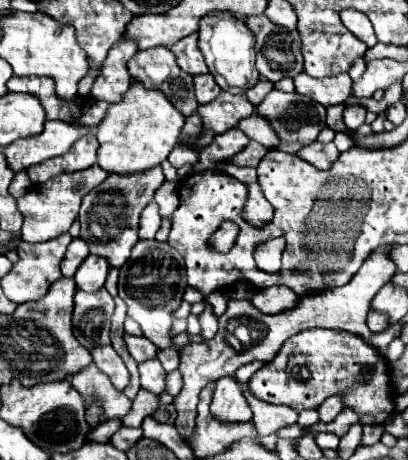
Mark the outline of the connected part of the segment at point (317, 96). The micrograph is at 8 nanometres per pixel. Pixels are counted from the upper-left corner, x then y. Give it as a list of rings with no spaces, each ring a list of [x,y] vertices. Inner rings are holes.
[[[301,72],[297,78],[293,78],[295,82],[295,90],[303,96],[311,96],[313,100],[317,100],[319,104],[331,106],[331,104],[339,104],[345,102],[351,96],[351,78],[349,74],[341,74],[341,76],[329,76],[329,78],[311,78],[305,72]]]

